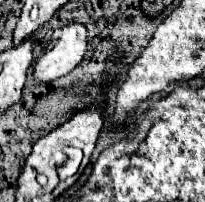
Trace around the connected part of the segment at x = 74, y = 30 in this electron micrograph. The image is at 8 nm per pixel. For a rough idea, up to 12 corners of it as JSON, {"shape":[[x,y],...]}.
{"shape":[[57,28],[35,64],[49,84],[83,60],[87,28]]}

